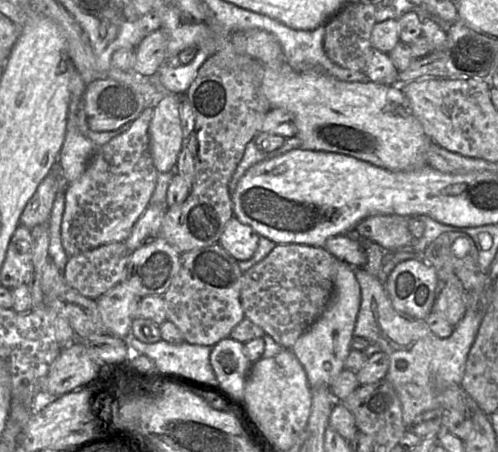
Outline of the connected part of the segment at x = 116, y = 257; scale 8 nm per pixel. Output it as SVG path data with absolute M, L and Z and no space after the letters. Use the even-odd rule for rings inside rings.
M112 242L68 258L63 277L81 295L96 300L121 282L131 252L124 242Z

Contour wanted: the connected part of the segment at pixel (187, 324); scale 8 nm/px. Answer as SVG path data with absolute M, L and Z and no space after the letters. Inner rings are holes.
M218 243L181 253L179 270L162 296L167 319L181 331L186 342L212 347L220 340L230 337L233 328L245 318L241 303L242 282L243 272L238 261Z

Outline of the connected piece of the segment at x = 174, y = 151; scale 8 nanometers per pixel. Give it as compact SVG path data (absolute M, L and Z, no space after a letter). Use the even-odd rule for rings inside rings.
M166 92L153 107L149 124L150 152L158 173L175 170L185 139L182 135L180 104L182 96Z

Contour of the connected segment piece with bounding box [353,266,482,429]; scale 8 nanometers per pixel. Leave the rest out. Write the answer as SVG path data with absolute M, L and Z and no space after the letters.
M353 266L361 290L361 304L354 336L366 338L377 344L389 358L385 378L396 392L402 407L403 423L408 429L422 413L439 409L439 404L430 386L432 376L440 376L448 384L461 384L465 373L468 353L475 341L482 315L467 310L447 338L435 335L425 320L408 319L392 305L387 290L377 276L368 273L362 266Z

